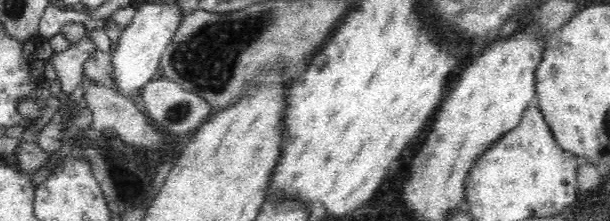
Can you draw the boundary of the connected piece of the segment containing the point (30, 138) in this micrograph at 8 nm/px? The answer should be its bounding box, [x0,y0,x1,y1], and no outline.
[16,78,61,174]

